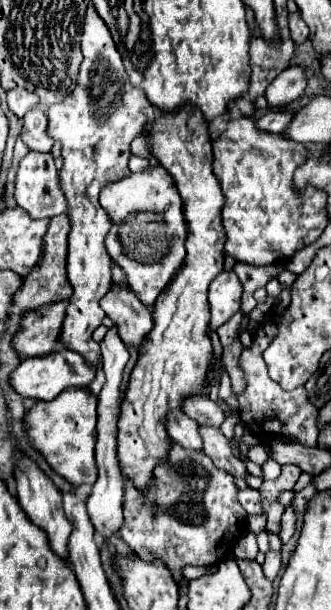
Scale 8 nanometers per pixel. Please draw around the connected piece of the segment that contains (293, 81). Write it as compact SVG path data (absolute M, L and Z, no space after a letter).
M288 67L286 71L282 71L282 75L278 75L270 83L264 97L268 101L268 107L276 109L298 99L304 93L304 87L306 87L304 71L300 67Z

